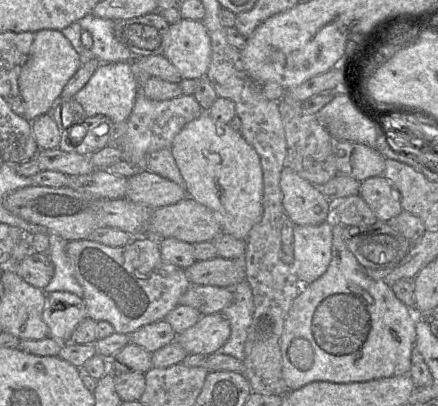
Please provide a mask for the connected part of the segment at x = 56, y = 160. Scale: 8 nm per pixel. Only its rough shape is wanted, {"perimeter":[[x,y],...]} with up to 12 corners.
{"perimeter":[[57,147],[40,149],[32,159],[41,171],[70,176],[96,170],[89,156]]}

